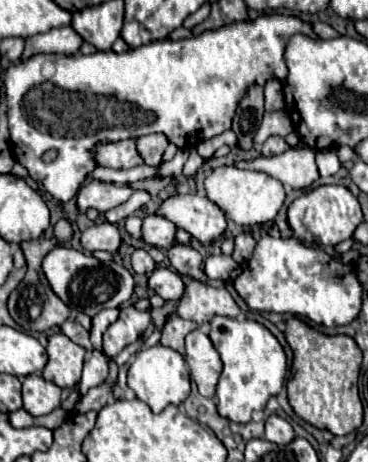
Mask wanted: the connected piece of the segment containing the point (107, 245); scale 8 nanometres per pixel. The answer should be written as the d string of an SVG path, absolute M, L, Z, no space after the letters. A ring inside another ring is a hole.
M97 223L89 229L85 229L81 233L81 245L87 249L87 251L109 251L109 253L117 253L119 245L121 245L121 235L119 235L119 229L111 223Z

